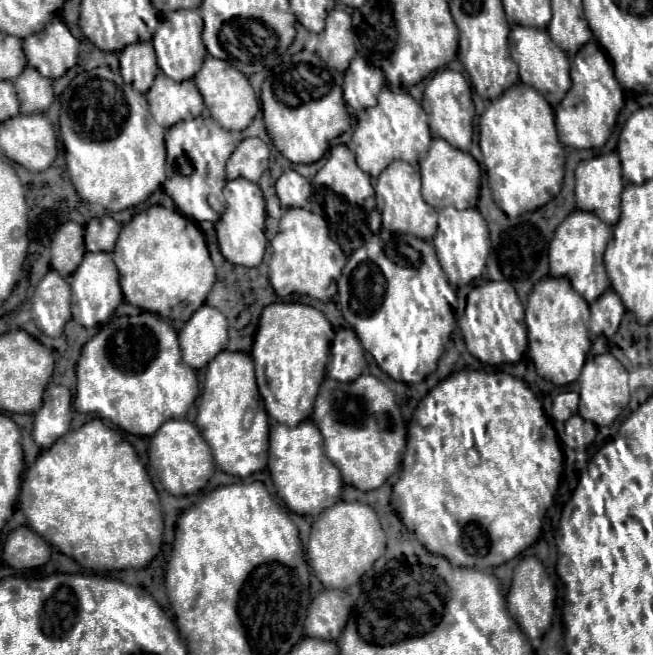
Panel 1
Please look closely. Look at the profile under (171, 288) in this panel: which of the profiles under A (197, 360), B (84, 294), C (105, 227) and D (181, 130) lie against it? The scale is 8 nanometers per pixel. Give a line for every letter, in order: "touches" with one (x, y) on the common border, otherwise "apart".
A: touches (192, 314)
B: touches (118, 275)
C: touches (117, 237)
D: touches (186, 216)

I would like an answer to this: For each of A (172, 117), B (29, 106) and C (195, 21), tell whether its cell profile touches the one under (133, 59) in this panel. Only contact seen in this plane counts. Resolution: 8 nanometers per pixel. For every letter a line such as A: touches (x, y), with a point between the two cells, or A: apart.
A: touches (153, 81)
B: apart
C: touches (155, 54)

